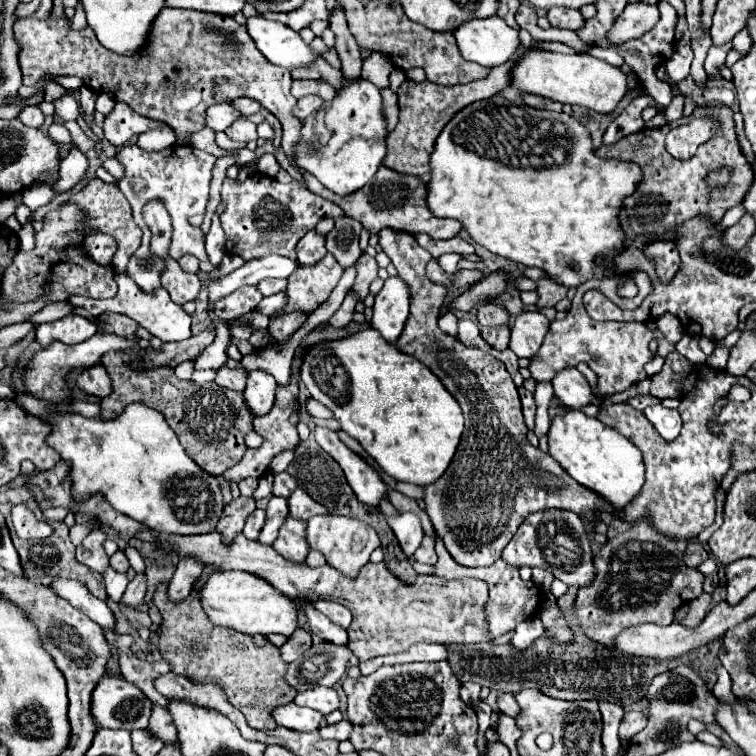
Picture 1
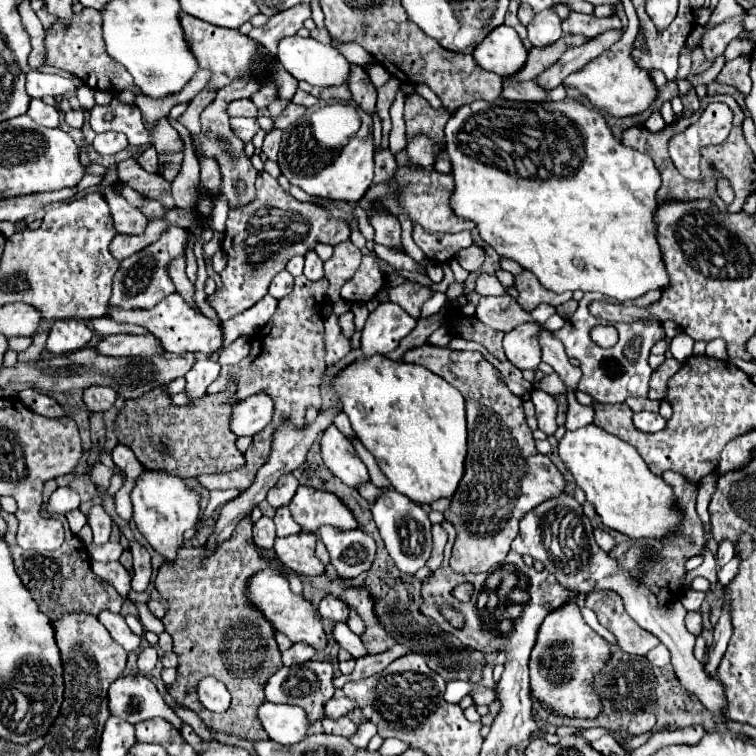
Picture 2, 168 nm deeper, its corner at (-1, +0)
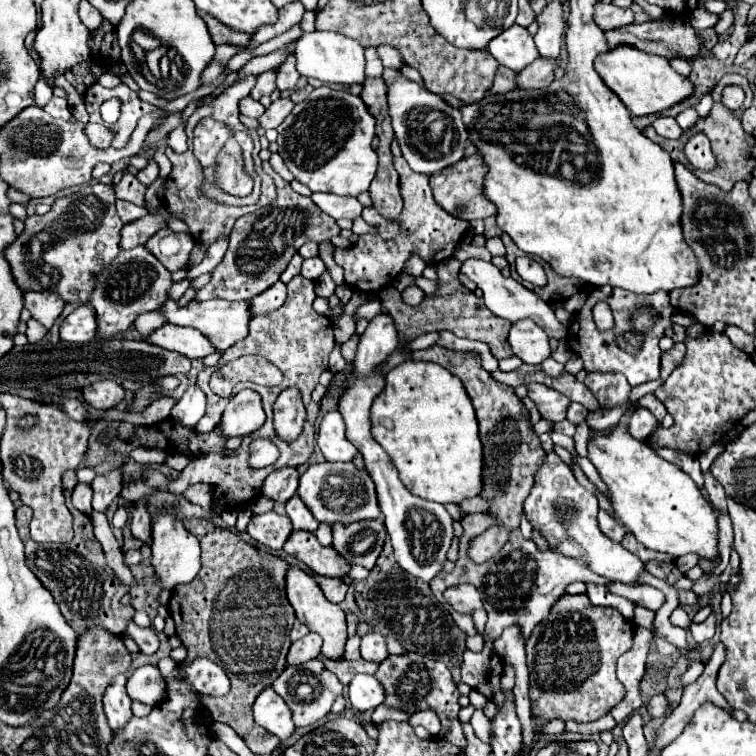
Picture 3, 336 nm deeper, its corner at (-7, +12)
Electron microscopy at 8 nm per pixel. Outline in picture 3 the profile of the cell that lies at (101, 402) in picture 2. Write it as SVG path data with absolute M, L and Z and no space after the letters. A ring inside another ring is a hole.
M100 380L100 382L94 382L94 384L82 388L84 402L90 404L92 408L100 408L100 410L114 408L116 404L120 404L124 400L124 394L126 394L124 388L112 380Z

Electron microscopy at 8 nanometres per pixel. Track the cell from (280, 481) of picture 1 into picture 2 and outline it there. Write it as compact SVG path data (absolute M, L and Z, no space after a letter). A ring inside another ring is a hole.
M286 474L286 476L282 476L282 480L278 480L278 484L274 484L274 488L270 488L266 500L268 500L274 508L286 506L286 504L290 504L290 500L294 498L298 486L300 486L298 480L296 480L292 474Z

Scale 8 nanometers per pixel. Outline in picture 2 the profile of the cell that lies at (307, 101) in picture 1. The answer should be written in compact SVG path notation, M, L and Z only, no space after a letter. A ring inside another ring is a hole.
M290 102L288 106L286 106L286 110L278 116L278 120L274 122L274 128L288 128L290 124L294 124L298 118L302 118L306 114L306 108L304 106L300 106L300 104L294 104L294 102Z

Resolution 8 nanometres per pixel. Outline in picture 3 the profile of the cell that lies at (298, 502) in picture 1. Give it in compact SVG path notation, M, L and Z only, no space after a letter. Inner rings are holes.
M322 462L308 466L308 470L300 476L298 496L304 500L314 518L326 524L352 524L380 516L376 490L370 474L366 470L358 470L352 462Z

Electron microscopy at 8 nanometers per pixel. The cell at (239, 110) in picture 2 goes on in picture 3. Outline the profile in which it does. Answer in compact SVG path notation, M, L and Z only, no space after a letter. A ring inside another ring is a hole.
M266 70L258 76L256 80L256 86L252 88L252 98L254 100L260 100L260 96L264 94L272 94L276 90L276 70Z

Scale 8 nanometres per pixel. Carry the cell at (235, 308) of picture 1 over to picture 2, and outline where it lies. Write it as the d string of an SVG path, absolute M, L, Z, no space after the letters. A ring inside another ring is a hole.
M259 172L256 178L256 200L228 212L222 240L228 266L220 272L222 288L212 296L210 306L216 310L220 320L234 318L266 296L272 278L284 270L292 256L312 250L316 242L336 246L348 236L350 228L346 220L334 218L326 208L314 206L312 202L298 202L278 184L276 178L266 172Z

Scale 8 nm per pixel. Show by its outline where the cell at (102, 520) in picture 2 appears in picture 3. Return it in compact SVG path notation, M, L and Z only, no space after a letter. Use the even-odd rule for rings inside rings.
M114 468L114 470L108 470L106 474L100 474L100 476L96 476L92 480L92 488L94 488L92 508L94 510L106 512L106 508L110 506L110 502L120 496L122 478L124 478L122 468Z

